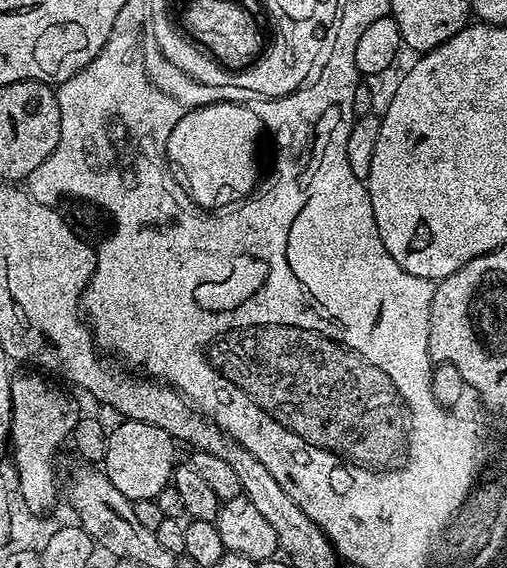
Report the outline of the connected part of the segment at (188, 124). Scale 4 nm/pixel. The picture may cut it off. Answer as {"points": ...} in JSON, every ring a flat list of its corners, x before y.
{"points":[[238,101,218,102,186,111,173,128,167,157,180,172,191,199,201,208,227,207,251,194,259,180,257,146,263,122]]}

